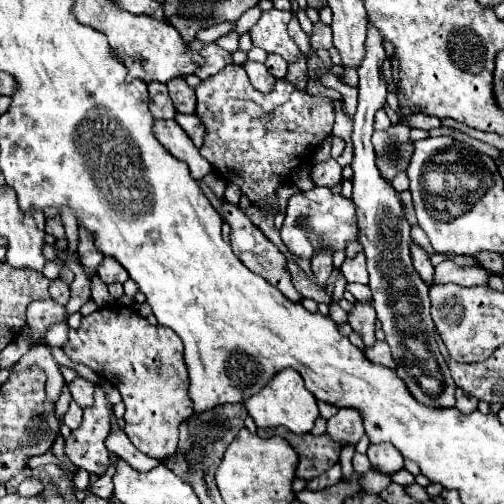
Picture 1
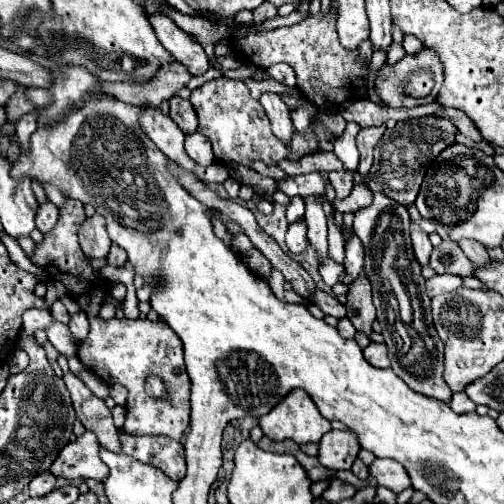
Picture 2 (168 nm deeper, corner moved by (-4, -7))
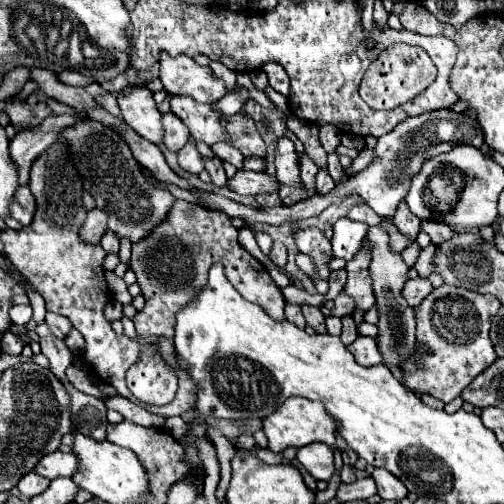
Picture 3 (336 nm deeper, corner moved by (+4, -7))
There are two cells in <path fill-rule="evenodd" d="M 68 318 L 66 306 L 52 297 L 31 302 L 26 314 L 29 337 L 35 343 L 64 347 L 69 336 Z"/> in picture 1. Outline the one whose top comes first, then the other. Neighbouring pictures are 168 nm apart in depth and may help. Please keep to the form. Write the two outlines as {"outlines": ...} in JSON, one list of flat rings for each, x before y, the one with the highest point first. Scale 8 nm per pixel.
{"outlines":[[[52,297,46,300,36,300,27,306,26,325,29,337,35,343,46,344,44,335,50,325,68,321,66,306,59,304]],[[67,321,50,325,47,328,44,339,45,343,50,346,64,347,69,336,69,326]]]}

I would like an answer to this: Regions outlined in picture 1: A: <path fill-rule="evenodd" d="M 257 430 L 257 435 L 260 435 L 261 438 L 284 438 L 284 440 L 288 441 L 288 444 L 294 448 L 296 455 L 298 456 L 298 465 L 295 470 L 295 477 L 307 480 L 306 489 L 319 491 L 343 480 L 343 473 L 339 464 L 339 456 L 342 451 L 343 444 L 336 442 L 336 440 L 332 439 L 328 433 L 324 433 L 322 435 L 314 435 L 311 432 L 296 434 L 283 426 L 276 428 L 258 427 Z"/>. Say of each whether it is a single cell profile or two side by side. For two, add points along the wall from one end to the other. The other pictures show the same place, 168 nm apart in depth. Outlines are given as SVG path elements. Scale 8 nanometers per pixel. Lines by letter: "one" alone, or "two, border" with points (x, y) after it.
A: two, border (338, 463), (334, 463), (307, 481)

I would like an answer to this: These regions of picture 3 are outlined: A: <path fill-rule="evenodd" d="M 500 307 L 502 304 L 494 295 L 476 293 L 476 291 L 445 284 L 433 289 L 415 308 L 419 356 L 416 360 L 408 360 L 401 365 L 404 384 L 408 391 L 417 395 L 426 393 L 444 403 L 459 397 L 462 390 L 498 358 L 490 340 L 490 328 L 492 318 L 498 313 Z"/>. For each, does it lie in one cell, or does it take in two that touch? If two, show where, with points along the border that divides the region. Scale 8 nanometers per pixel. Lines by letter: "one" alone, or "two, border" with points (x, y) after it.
A: one

